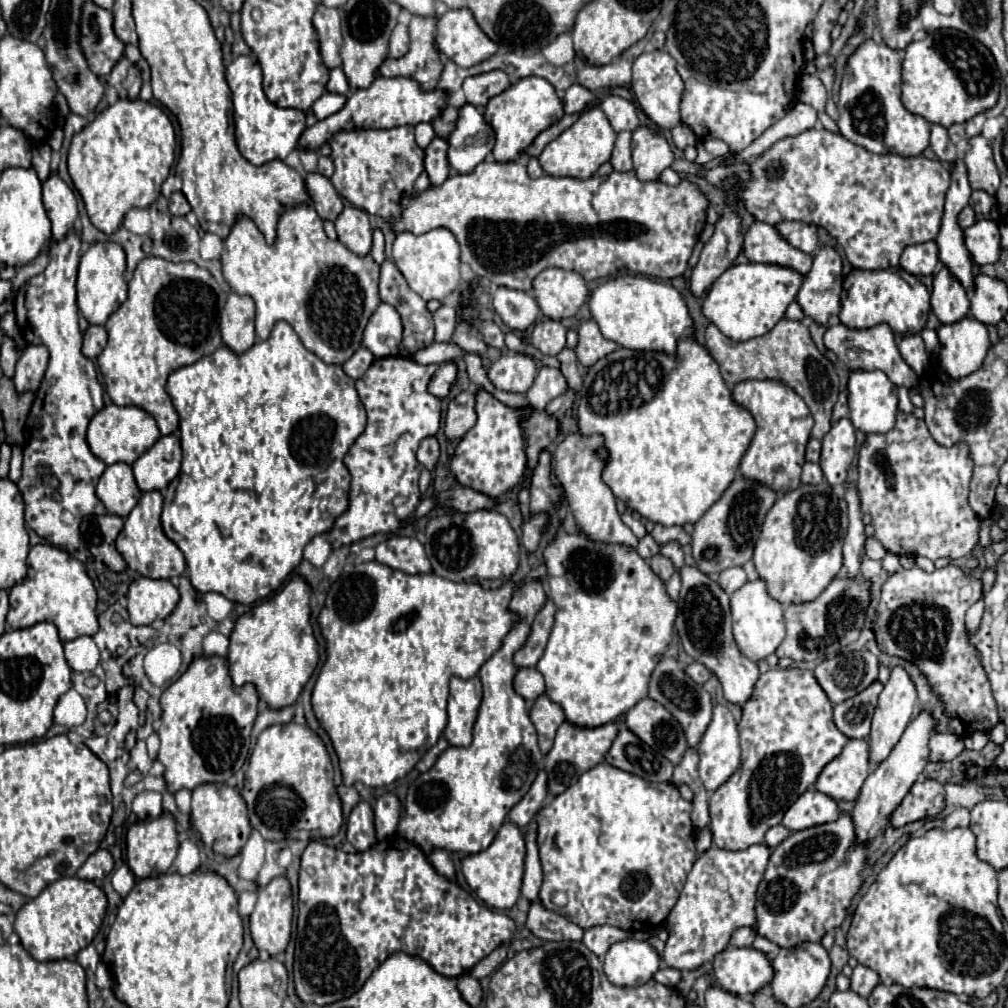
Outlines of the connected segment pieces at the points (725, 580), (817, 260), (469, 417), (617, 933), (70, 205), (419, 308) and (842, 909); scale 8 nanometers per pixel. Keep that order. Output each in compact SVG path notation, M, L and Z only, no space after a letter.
M732 566L730 570L722 570L722 574L718 576L718 584L728 594L736 592L744 582L746 582L746 572L744 572L742 566Z
M822 246L814 254L814 264L804 276L796 302L804 316L826 326L830 316L840 312L842 294L842 260L834 248Z
M460 392L454 400L448 404L446 412L446 426L444 434L448 440L462 438L476 422L476 412L474 412L474 394L472 392Z
M594 926L590 930L584 932L584 938L582 938L582 944L594 952L596 956L604 956L608 952L608 948L620 940L626 940L630 938L630 932L626 930L620 930L616 926Z
M50 174L50 178L42 184L42 202L52 222L50 244L54 244L62 240L68 232L72 232L74 220L78 216L76 198L74 192L60 180L58 174Z
M384 260L380 272L380 300L400 314L404 326L400 346L408 356L434 342L434 322L426 302L408 286L396 264L388 260Z
M840 814L838 820L812 826L810 830L792 832L772 850L768 868L758 886L756 934L780 948L822 940L828 930L844 922L848 906L864 882L862 870L866 868L866 852L868 846L856 842L854 822L848 814Z

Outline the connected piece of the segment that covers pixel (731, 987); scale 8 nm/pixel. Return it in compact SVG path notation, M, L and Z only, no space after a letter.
M728 946L714 958L716 984L736 996L758 992L774 978L774 968L768 956L754 948Z

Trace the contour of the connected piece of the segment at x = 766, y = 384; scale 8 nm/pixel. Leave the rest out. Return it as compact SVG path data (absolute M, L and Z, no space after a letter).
M744 380L738 382L732 390L732 396L742 404L756 420L756 434L746 450L740 472L746 478L754 478L776 492L794 490L800 486L800 472L804 464L804 450L810 440L810 430L814 418L806 402L784 382L780 380Z

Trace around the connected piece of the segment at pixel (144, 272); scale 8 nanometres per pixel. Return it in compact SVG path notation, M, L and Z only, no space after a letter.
M146 256L134 270L128 282L128 300L108 318L104 324L108 330L108 344L98 356L98 369L104 376L104 388L112 402L118 406L138 406L154 416L162 434L172 434L178 430L178 412L166 392L166 378L188 364L210 354L210 334L214 332L212 352L222 344L218 328L218 308L216 308L216 280L204 268L194 262L168 262L158 256Z

